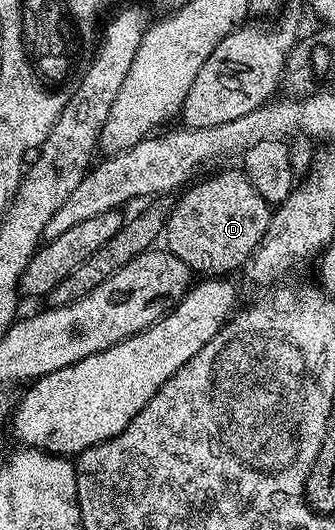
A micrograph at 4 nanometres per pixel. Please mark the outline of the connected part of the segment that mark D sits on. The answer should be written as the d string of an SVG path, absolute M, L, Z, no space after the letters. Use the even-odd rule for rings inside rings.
M240 168L225 169L206 181L200 181L190 184L180 194L182 197L178 199L177 206L168 210L163 226L164 246L170 253L183 259L183 263L187 263L187 267L194 274L201 273L197 275L208 275L213 279L222 275L233 275L229 273L235 272L236 269L238 272L244 266L269 230L271 206L265 202L263 195L259 195L259 191L255 191L255 187L251 187L247 175Z

